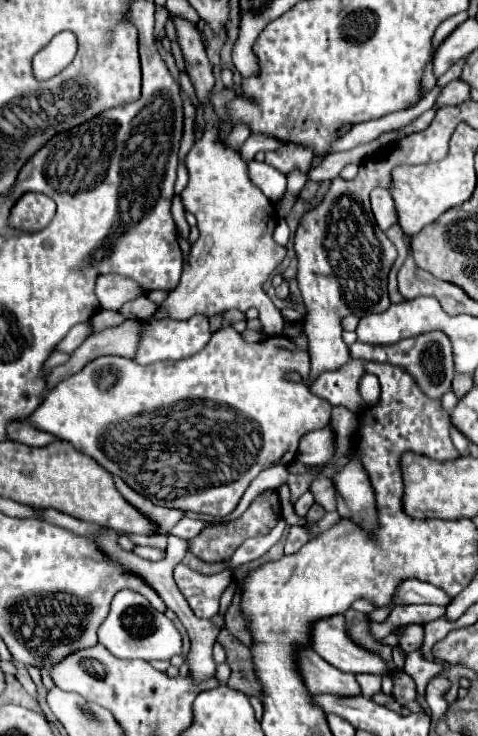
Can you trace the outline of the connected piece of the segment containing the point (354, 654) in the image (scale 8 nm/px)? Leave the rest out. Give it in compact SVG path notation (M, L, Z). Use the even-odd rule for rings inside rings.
M333 615L329 619L323 619L318 621L313 626L313 633L311 633L311 641L313 641L313 651L319 653L329 665L345 671L345 673L371 673L371 675L391 675L391 679L397 677L399 671L403 669L397 669L397 667L389 667L389 663L379 655L379 653L373 653L361 645L357 645L349 631L347 631L347 623L345 623L345 617L343 615Z

